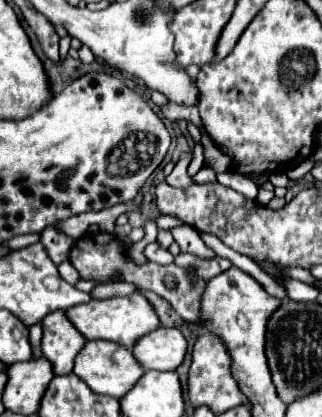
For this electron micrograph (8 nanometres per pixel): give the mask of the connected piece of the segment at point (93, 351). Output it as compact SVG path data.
M91 340L85 344L85 348L75 358L73 372L97 394L109 394L117 400L121 400L145 374L143 366L135 360L133 352L125 348L123 344L109 342L109 340Z

